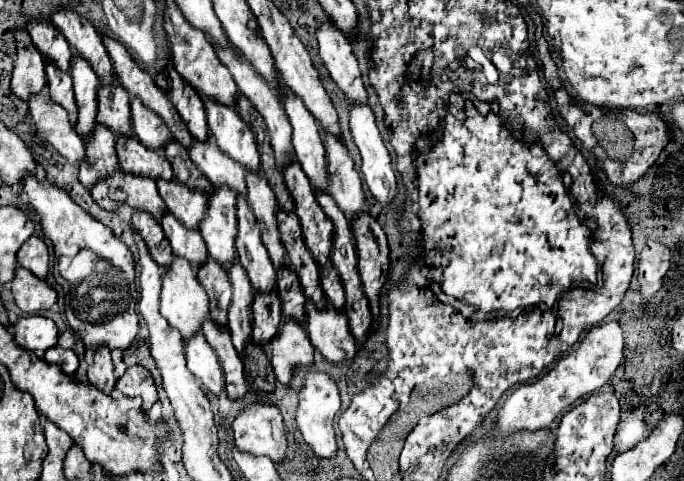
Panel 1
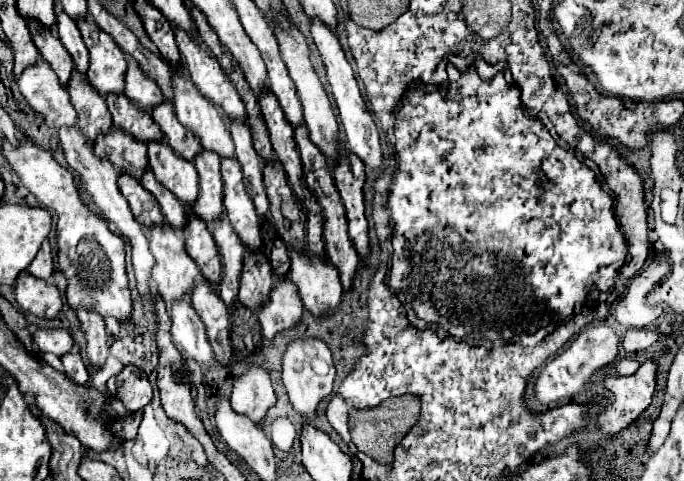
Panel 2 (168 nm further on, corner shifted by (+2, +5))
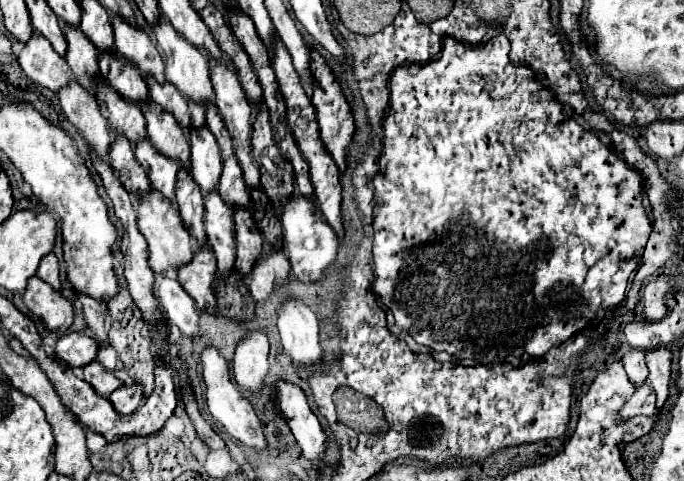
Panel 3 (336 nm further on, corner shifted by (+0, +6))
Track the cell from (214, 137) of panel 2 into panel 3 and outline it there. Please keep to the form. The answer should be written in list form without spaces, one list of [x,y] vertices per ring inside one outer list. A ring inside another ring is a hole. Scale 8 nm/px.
[[[160,15],[158,21],[152,25],[154,35],[158,45],[164,49],[166,53],[166,79],[170,83],[174,83],[182,95],[186,95],[188,99],[194,99],[196,103],[206,103],[206,99],[214,101],[214,89],[210,83],[210,71],[208,71],[208,59],[206,55],[190,41],[186,41],[178,31],[174,31],[174,27],[170,25],[170,21]]]

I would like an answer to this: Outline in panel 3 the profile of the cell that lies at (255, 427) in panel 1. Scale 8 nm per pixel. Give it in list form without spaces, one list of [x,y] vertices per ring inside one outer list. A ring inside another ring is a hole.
[[[262,329],[248,331],[234,349],[234,377],[244,389],[256,391],[268,373],[268,337]]]

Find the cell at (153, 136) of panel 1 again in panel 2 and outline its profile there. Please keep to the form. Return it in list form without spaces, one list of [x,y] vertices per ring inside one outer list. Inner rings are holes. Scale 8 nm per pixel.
[[[136,60],[128,62],[128,72],[126,72],[126,88],[124,94],[134,102],[138,108],[150,112],[154,106],[160,106],[164,102],[164,94],[152,80],[148,80],[140,68],[136,68]]]

